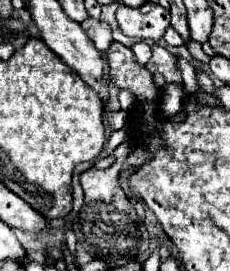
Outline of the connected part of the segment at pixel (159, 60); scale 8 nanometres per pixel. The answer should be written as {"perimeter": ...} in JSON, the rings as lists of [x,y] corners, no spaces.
{"perimeter":[[[153,45],[153,55],[145,65],[151,73],[161,73],[165,77],[167,83],[177,83],[183,85],[181,81],[181,71],[177,67],[177,57],[173,53],[169,53],[165,47],[161,45]]]}

